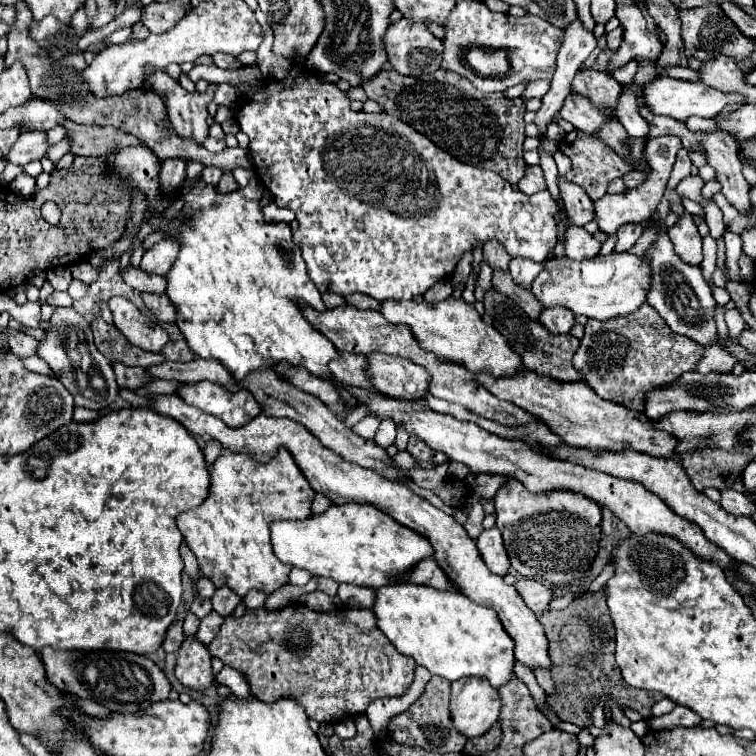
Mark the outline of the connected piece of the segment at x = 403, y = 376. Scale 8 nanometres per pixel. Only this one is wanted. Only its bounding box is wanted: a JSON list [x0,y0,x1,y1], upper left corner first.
[366,353,430,399]

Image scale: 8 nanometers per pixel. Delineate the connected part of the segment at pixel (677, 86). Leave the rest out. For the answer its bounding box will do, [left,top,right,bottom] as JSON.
[644,77,746,121]

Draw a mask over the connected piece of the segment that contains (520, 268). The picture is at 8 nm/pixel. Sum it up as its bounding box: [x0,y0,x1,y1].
[510,257,544,289]

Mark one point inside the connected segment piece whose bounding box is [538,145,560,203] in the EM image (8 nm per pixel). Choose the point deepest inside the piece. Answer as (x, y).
(547, 163)

